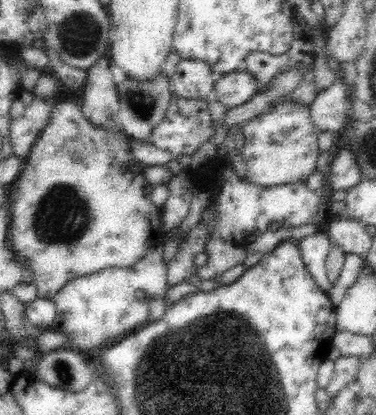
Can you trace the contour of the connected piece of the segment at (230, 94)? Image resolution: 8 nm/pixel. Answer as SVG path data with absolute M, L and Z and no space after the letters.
M241 67L221 74L220 79L214 84L212 97L230 109L246 103L258 90L258 80Z

